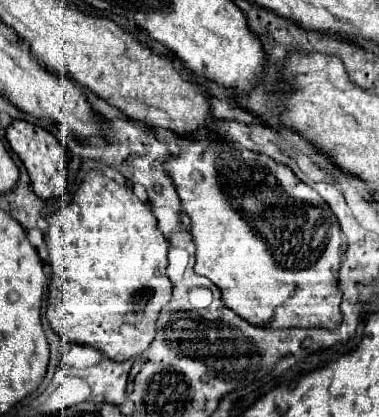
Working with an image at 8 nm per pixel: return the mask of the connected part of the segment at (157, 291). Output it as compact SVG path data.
M89 171L73 201L51 219L47 247L53 265L47 319L53 331L67 343L89 345L101 351L111 361L127 361L143 353L155 337L159 311L171 301L173 289L173 283L165 273L169 243L157 229L157 219L151 209L141 203L129 187L117 185L101 171Z

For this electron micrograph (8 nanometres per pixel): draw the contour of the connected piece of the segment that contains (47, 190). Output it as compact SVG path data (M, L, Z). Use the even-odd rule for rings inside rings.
M13 121L7 127L5 137L7 137L11 149L17 153L17 157L23 161L23 165L25 165L29 177L31 177L31 185L33 185L35 195L43 201L59 197L65 191L63 189L67 187L69 157L61 149L55 135L51 135L49 131L43 131L39 125L33 125L33 123L27 123L27 121Z

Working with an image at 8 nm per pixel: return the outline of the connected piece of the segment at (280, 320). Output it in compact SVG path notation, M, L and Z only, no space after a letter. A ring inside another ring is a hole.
M211 135L193 139L181 149L181 155L165 163L165 169L175 183L183 211L191 219L191 235L197 247L195 273L219 287L223 303L229 309L251 325L269 329L333 329L341 323L337 275L347 245L341 237L337 217L315 189L297 179L289 167L277 165L271 157L249 153L239 143L215 141Z

